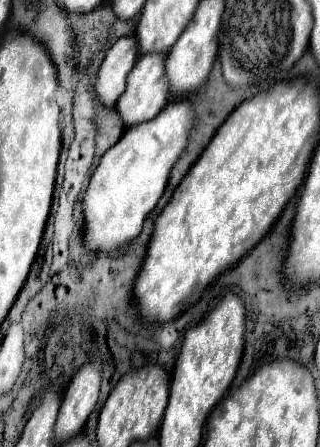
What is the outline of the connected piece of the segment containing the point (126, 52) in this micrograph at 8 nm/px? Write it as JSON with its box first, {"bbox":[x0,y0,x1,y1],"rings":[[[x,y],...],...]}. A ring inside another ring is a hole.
{"bbox":[95,35,139,107],"rings":[[[127,35],[115,41],[115,45],[107,51],[95,81],[95,91],[105,107],[115,107],[119,95],[125,91],[125,79],[133,69],[139,57],[139,49],[135,47],[135,37]]]}

